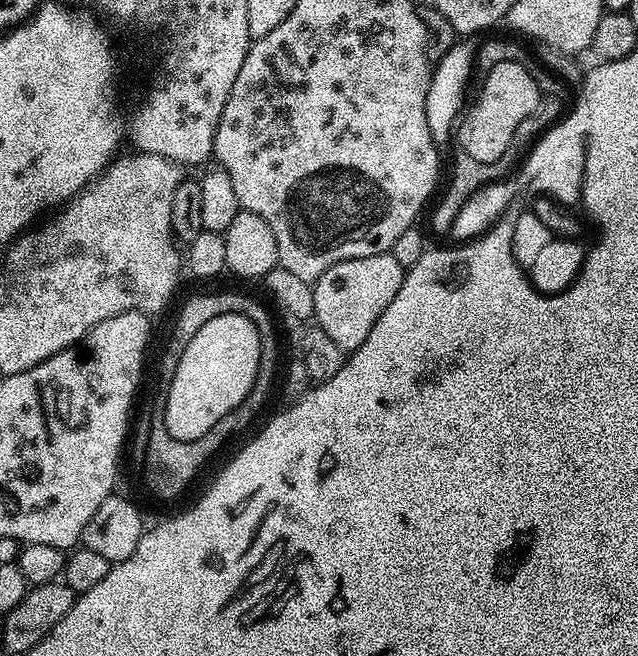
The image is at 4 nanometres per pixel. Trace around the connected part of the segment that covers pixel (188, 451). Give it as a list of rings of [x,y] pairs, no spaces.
[[[231,415],[227,420],[210,426],[206,434],[197,440],[179,440],[170,434],[170,430],[160,428],[156,424],[156,432],[150,428],[146,432],[148,445],[144,448],[144,480],[148,483],[148,488],[156,496],[168,500],[171,496],[180,496],[192,484],[192,479],[200,472],[200,467],[231,438],[237,435],[238,429],[236,418]]]

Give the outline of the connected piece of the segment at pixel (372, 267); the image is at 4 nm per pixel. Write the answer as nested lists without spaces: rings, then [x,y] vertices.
[[[391,252],[350,258],[346,262],[338,262],[338,266],[330,266],[330,270],[326,270],[326,274],[312,284],[315,327],[326,330],[334,346],[344,353],[355,352],[362,342],[366,342],[370,330],[374,330],[374,322],[382,318],[382,310],[394,302],[404,281],[405,271]]]

